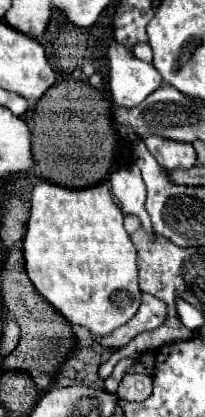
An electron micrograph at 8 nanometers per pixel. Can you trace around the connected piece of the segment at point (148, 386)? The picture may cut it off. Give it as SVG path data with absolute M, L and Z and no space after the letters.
M126 373L116 395L126 401L144 401L146 397L150 397L150 393L152 393L152 379L148 375Z

